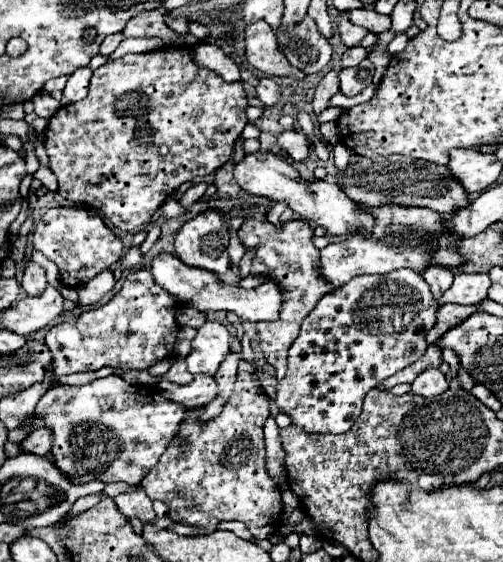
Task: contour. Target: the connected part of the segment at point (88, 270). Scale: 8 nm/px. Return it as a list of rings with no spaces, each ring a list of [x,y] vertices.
[[[51,208],[43,214],[33,232],[33,248],[41,250],[59,268],[63,286],[77,288],[93,280],[97,274],[109,270],[123,256],[123,242],[105,226],[101,216],[89,208]]]

